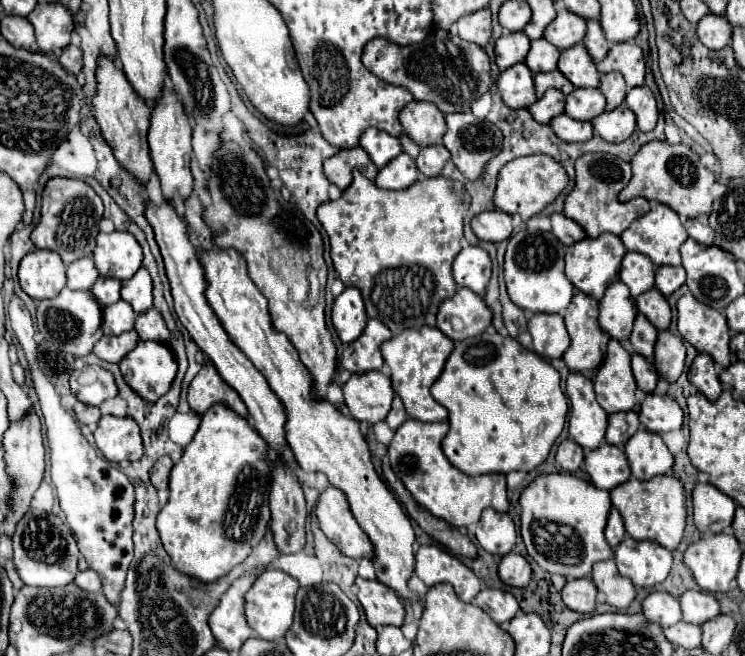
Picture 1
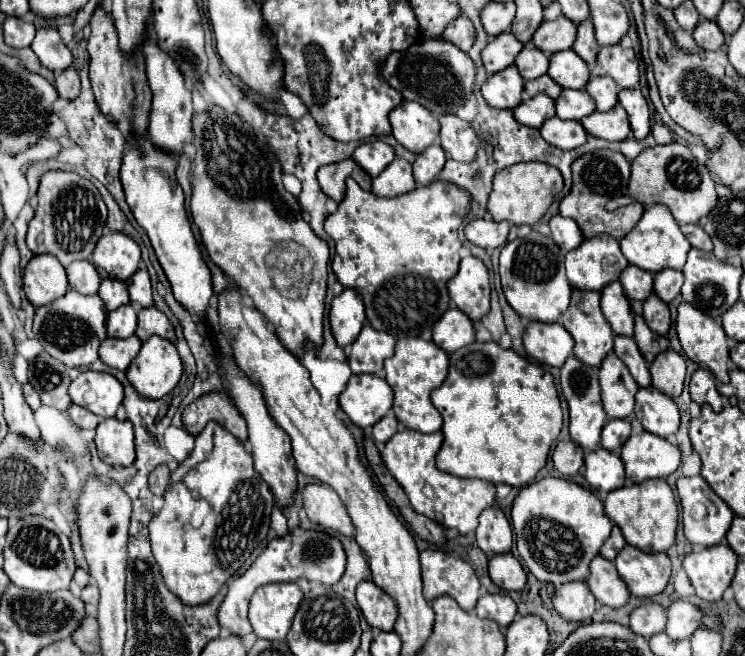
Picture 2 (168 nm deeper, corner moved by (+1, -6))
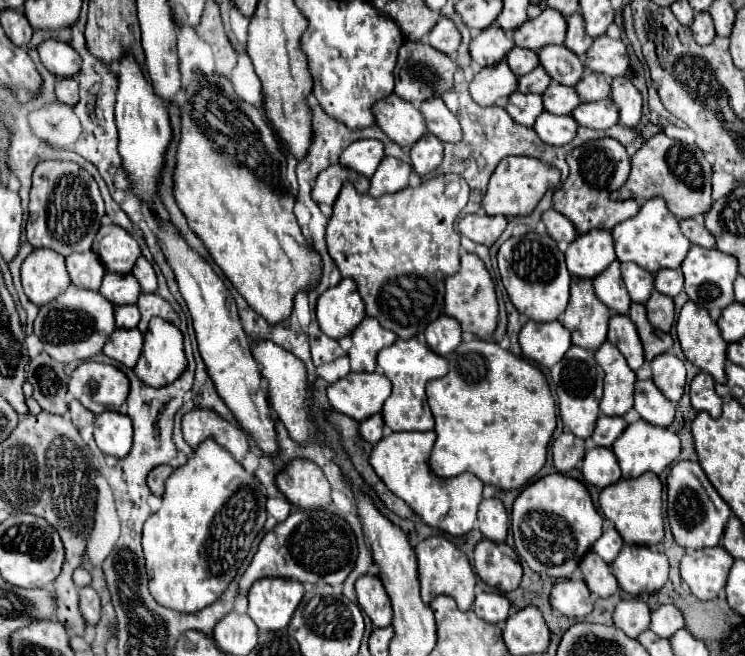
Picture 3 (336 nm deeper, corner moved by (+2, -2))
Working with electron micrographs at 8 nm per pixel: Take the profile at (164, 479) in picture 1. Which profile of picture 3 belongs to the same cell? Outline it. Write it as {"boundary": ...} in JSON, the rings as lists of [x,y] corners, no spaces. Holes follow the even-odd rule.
{"boundary":[[[157,466],[149,472],[147,476],[147,486],[149,490],[155,494],[155,496],[163,496],[163,490],[165,490],[165,480],[171,476],[173,468],[171,466]]]}

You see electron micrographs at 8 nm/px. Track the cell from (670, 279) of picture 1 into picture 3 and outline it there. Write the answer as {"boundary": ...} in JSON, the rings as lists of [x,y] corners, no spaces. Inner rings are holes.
{"boundary":[[[659,270],[655,274],[655,290],[675,298],[683,290],[681,270]]]}

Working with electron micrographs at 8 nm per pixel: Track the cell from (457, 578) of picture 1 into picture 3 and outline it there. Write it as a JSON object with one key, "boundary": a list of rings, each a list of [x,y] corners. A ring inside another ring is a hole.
{"boundary":[[[429,536],[415,546],[415,556],[417,556],[417,572],[419,572],[419,584],[421,584],[421,598],[425,604],[429,604],[435,596],[445,594],[455,598],[459,610],[471,608],[475,598],[475,574],[471,570],[467,556],[461,550],[457,550],[443,536]]]}

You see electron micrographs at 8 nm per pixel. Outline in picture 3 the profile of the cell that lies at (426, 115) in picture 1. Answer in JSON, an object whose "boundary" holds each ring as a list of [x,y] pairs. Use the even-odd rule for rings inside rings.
{"boundary":[[[391,94],[385,100],[379,100],[371,108],[375,124],[399,146],[411,148],[415,140],[425,134],[425,120],[421,112],[407,100]]]}

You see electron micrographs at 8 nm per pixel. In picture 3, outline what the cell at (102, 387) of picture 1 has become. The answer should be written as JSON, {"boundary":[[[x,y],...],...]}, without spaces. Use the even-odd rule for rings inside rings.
{"boundary":[[[89,360],[73,370],[69,392],[95,414],[119,410],[129,394],[129,378],[111,364]]]}

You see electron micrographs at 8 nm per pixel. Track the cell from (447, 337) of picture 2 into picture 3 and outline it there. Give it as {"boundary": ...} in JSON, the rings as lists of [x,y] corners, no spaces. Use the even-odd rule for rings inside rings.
{"boundary":[[[441,314],[425,328],[425,338],[427,338],[427,346],[435,354],[447,356],[461,344],[461,326],[457,324],[457,320]]]}

